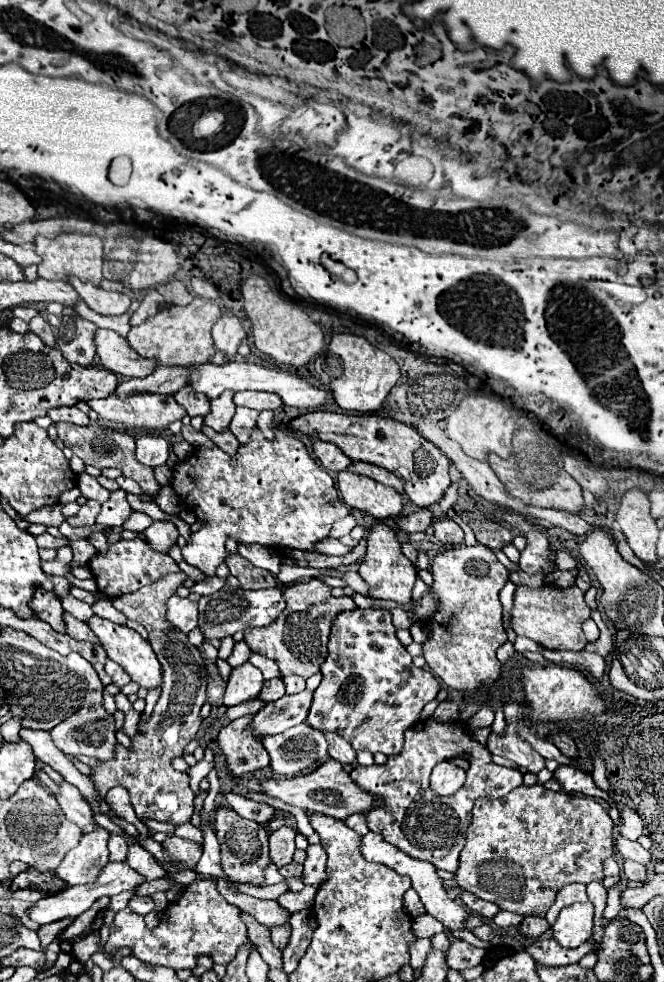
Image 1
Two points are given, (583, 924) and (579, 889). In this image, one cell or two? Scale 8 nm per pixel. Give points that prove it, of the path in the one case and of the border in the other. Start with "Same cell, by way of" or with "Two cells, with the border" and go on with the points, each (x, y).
Two cells, with the border (552, 925), (555, 923), (555, 920), (557, 920), (557, 916), (563, 908), (571, 906), (571, 904), (583, 903), (588, 901)

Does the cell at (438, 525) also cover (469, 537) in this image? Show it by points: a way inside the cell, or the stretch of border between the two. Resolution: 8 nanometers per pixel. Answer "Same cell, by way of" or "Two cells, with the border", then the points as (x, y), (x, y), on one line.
Two cells, with the border (450, 515), (452, 520), (464, 531), (463, 544)

